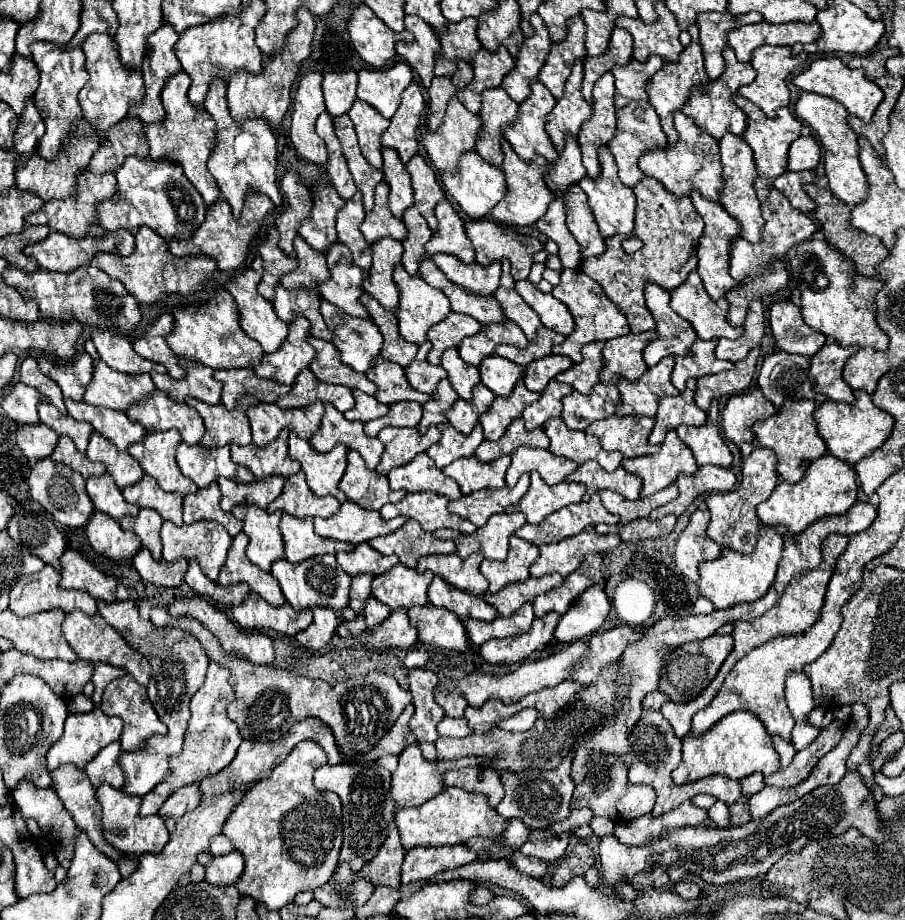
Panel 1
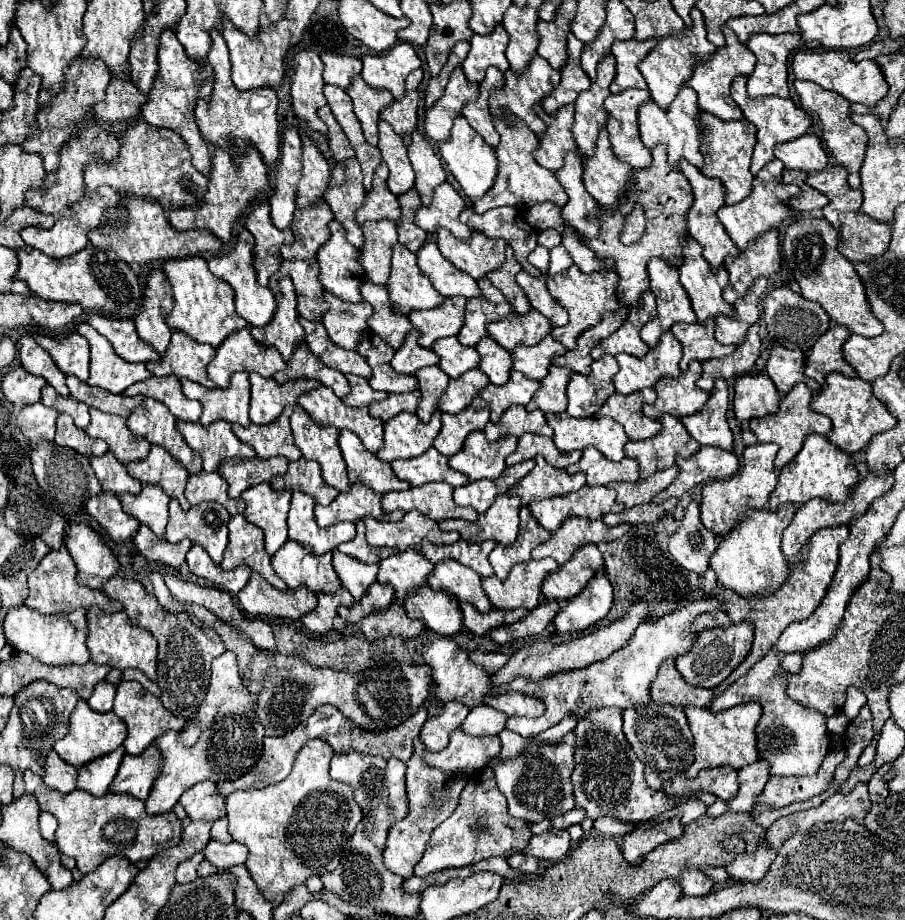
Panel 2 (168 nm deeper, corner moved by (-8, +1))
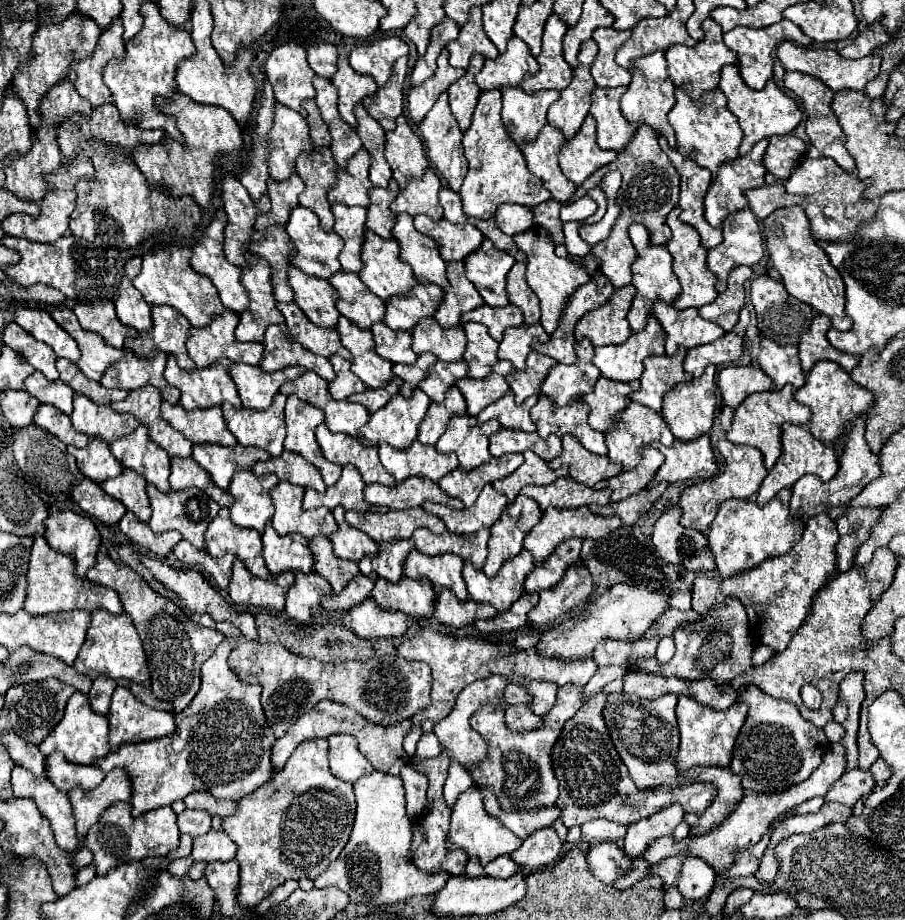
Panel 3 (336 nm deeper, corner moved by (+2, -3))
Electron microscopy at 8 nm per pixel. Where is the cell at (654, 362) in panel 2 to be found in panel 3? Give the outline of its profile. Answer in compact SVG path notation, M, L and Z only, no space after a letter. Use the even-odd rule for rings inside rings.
M655 318L647 322L645 332L637 332L621 346L599 346L595 348L593 364L601 374L615 382L639 380L643 372L643 360L647 356L665 354L665 332Z

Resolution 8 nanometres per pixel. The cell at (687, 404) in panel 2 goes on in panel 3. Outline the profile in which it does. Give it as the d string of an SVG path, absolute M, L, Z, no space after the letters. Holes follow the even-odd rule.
M679 348L677 356L649 356L649 360L645 362L645 370L639 378L641 388L631 394L631 400L653 408L655 412L661 412L665 394L677 384L689 380L683 370L685 354L687 352Z

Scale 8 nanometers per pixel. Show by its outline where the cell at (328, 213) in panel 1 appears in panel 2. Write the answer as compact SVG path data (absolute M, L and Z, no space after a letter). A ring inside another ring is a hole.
M299 128L299 136L303 150L303 174L297 184L297 206L309 206L313 204L313 200L323 196L323 190L329 184L329 164L303 128Z

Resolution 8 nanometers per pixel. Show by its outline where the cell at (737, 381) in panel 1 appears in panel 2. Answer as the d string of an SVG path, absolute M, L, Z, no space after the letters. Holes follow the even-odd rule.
M753 324L745 336L745 342L729 356L717 358L717 360L705 360L703 364L703 374L697 380L697 386L711 392L715 378L723 376L727 378L737 378L741 374L747 374L753 370L755 360L759 358L759 336L757 336L759 324Z

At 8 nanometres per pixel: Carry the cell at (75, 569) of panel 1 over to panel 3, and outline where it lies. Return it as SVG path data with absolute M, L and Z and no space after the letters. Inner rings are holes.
M57 512L47 518L45 538L53 550L73 556L75 574L85 578L87 570L95 566L101 536L91 518L75 512Z

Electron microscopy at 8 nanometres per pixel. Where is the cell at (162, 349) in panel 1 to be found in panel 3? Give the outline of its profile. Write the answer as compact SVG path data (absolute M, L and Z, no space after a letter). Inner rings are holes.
M131 258L125 264L125 274L121 278L119 296L115 300L117 318L123 320L125 326L135 328L137 332L151 332L151 308L143 300L141 292L133 286L133 278L141 272L141 258Z

